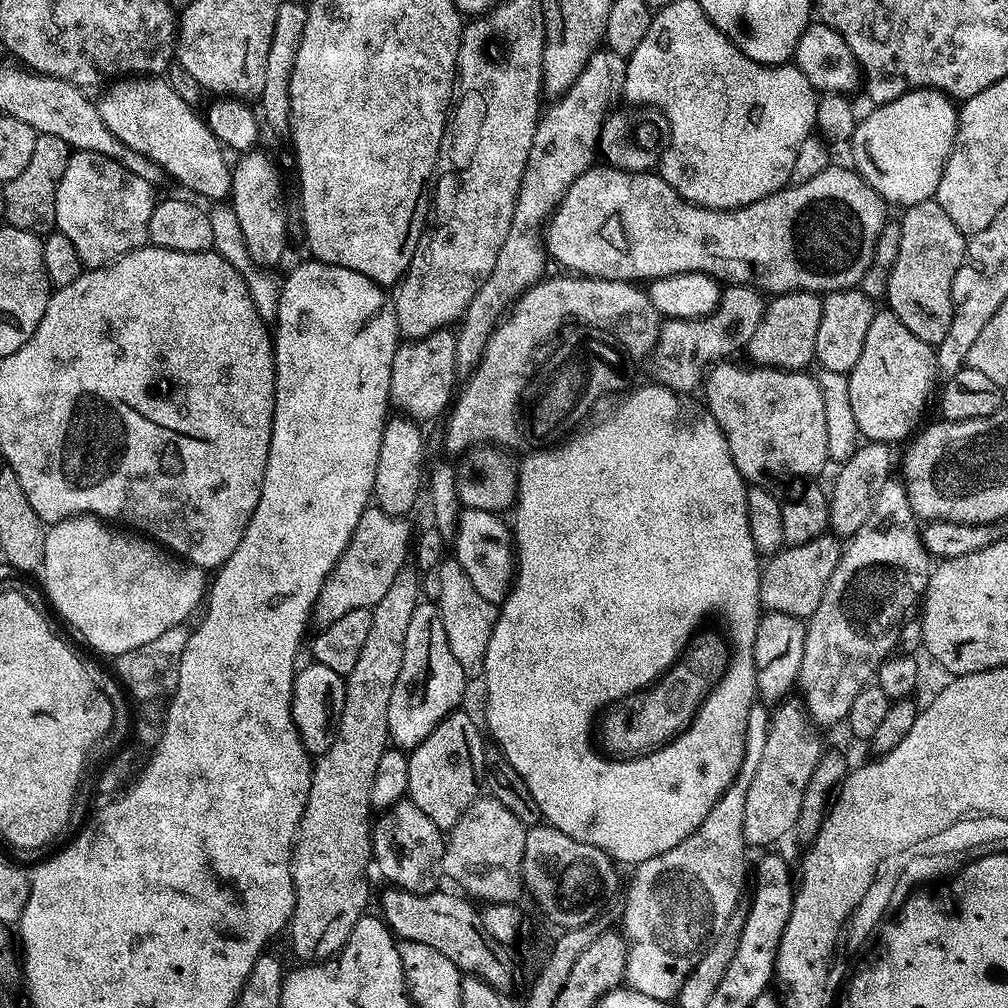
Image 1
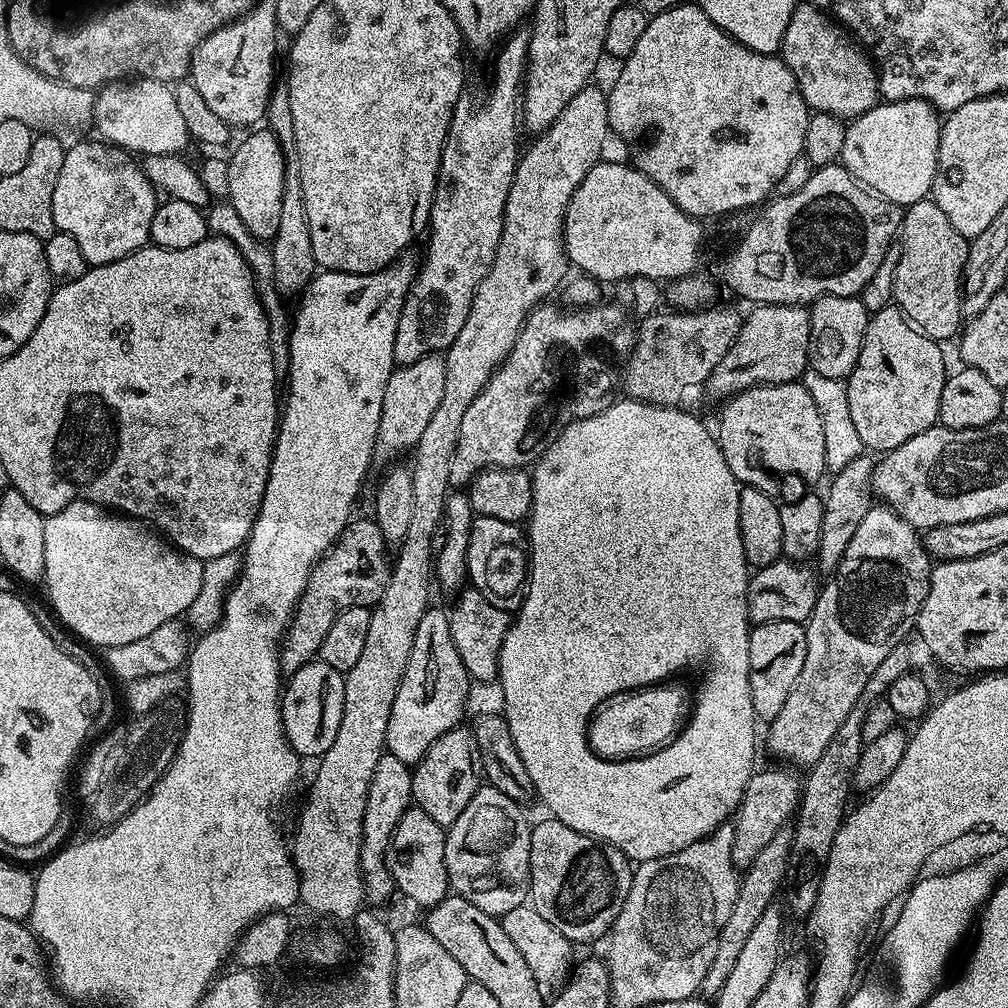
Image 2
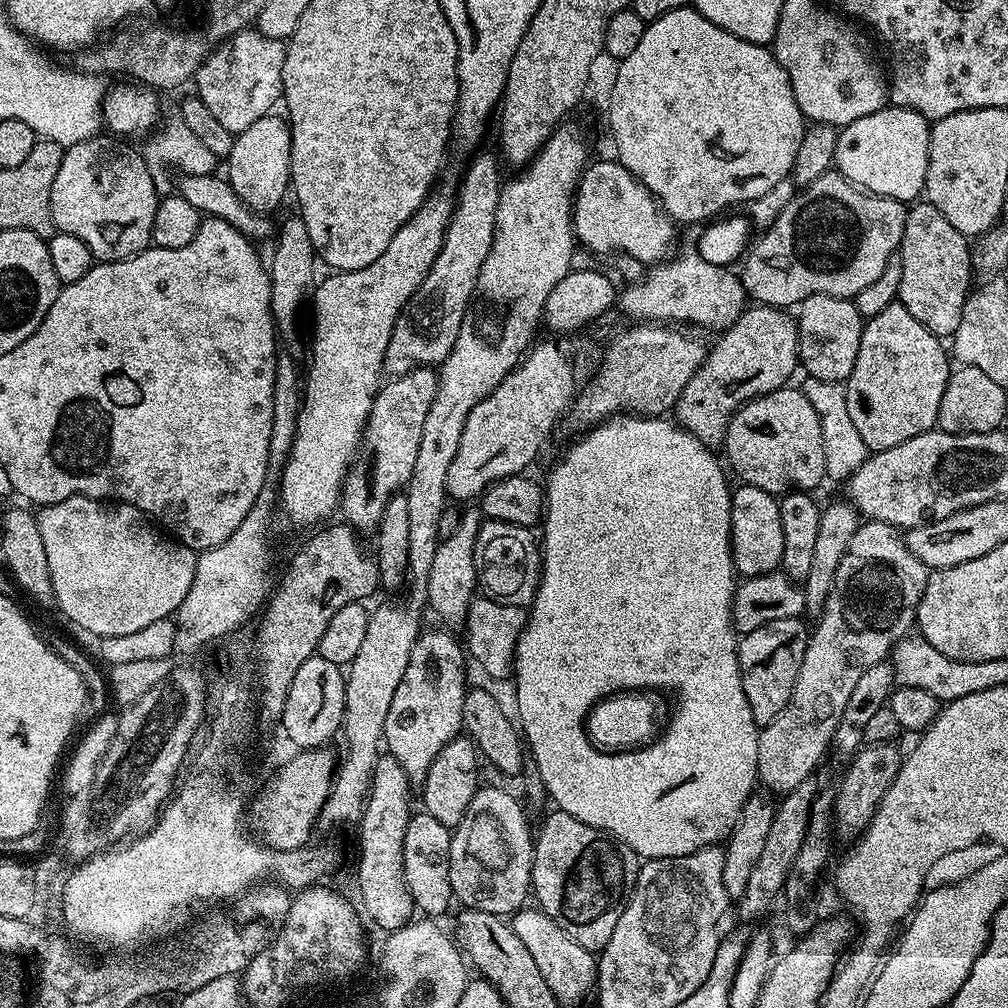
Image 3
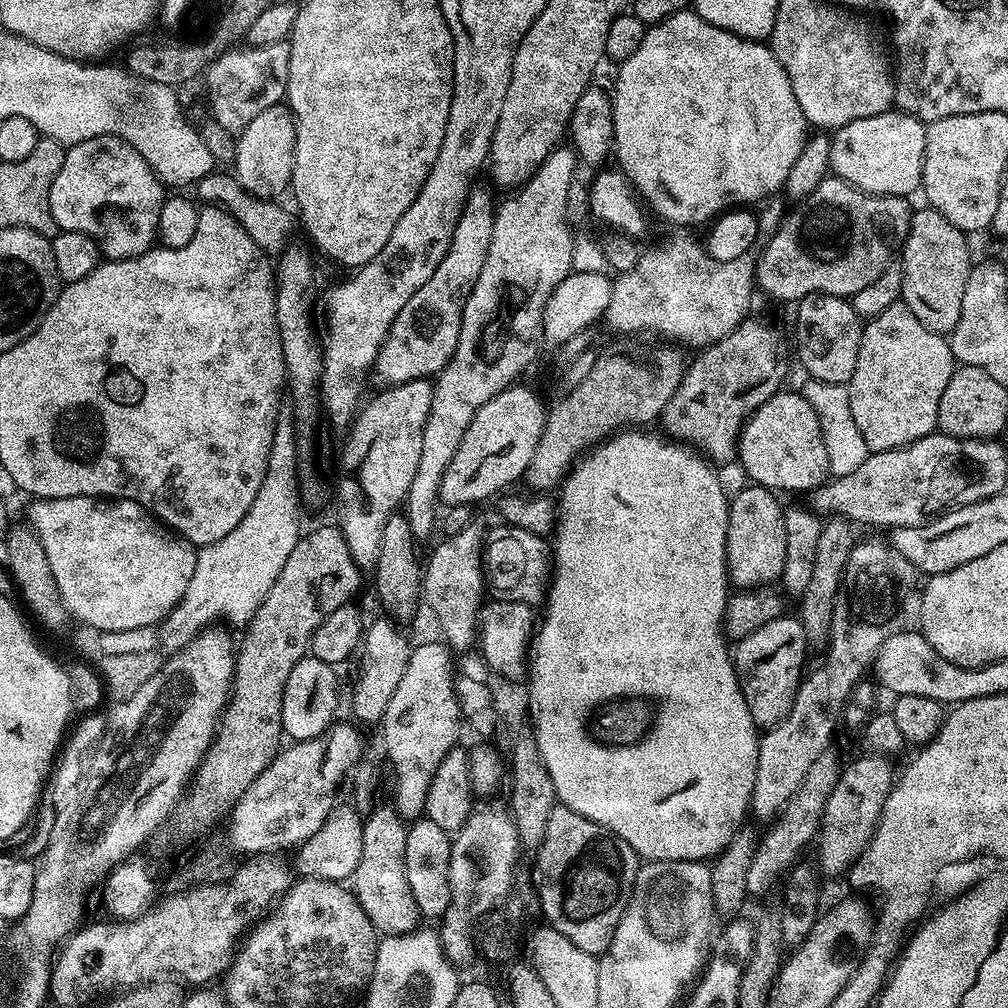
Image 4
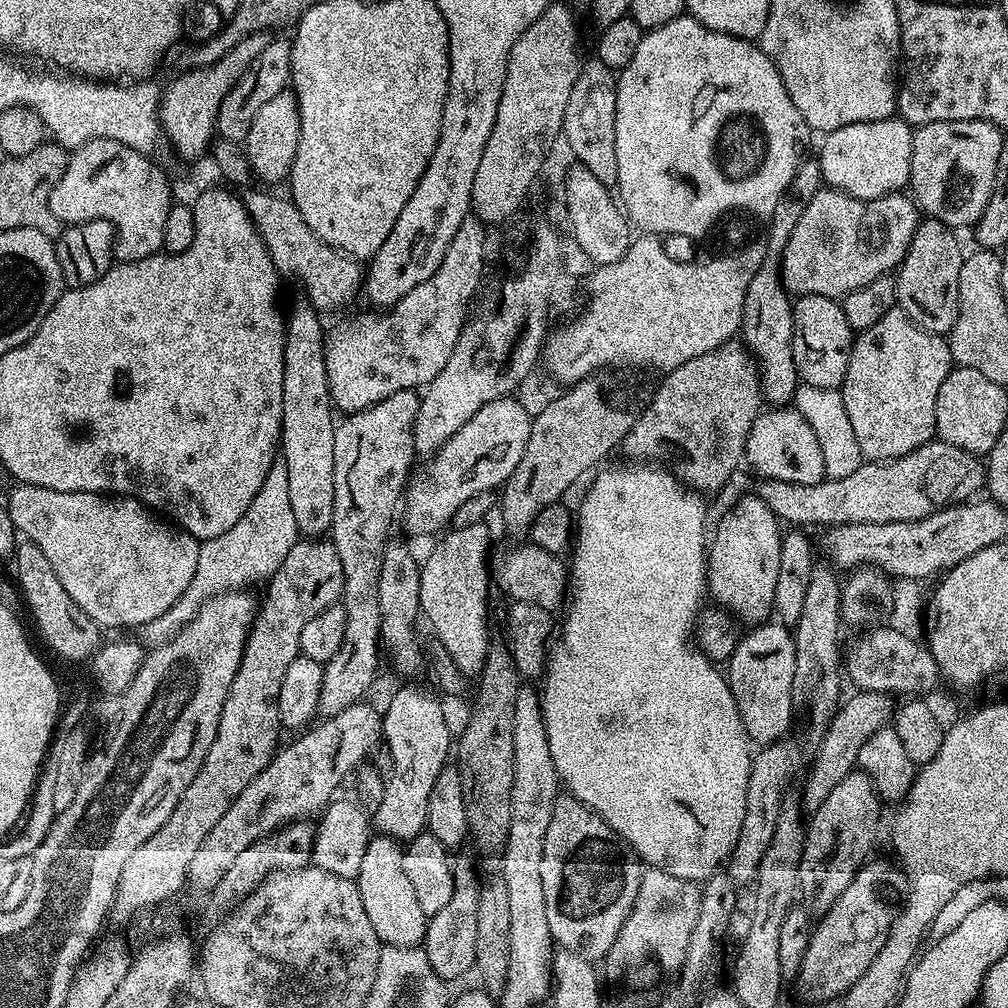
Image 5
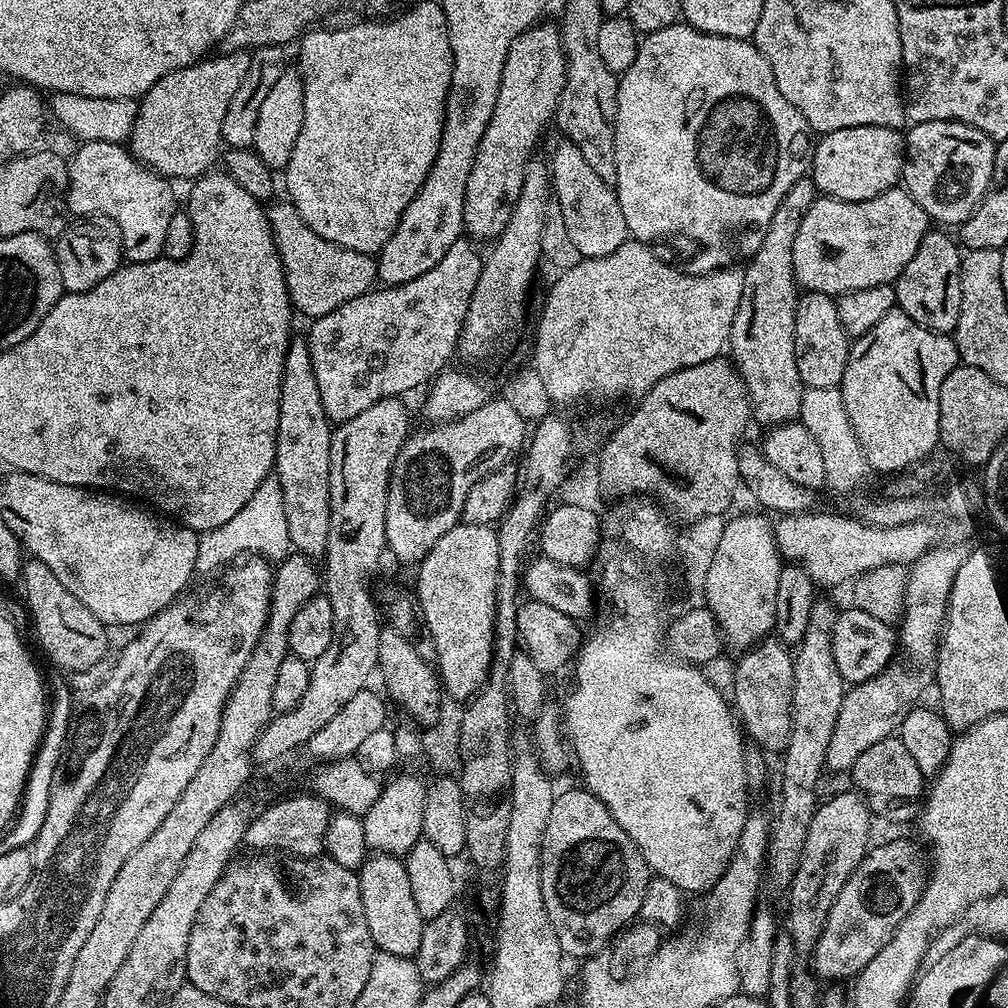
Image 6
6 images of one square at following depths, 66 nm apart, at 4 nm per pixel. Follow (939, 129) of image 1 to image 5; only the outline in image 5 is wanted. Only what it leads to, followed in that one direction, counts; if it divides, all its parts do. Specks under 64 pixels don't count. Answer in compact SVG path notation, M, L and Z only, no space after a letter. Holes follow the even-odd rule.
M893 118L878 122L854 122L823 137L818 159L825 185L859 200L877 200L909 187L913 125Z

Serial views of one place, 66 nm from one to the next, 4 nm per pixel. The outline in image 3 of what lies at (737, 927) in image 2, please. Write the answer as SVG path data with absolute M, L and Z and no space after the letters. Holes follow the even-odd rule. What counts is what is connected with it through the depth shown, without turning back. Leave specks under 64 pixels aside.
M809 778L798 782L794 790L783 793L781 804L778 804L774 818L770 822L770 834L766 834L766 843L762 845L762 854L750 870L750 882L746 882L746 890L739 897L740 916L744 920L756 920L772 903L777 903L783 893L786 874L790 866L794 866L794 858L798 858L798 850L802 846L802 838L806 838L806 826L810 822L810 810L816 801L818 787L815 779Z

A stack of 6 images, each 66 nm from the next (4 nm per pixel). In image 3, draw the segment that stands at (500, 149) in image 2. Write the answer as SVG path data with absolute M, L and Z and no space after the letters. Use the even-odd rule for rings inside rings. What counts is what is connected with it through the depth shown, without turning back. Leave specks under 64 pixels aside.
M483 152L469 159L473 160L464 172L460 196L458 192L452 220L444 232L444 245L430 274L426 274L422 286L416 288L410 302L396 319L390 342L384 351L384 372L393 377L404 376L415 368L432 368L443 364L454 346L454 338L458 338L468 305L476 295L482 262L486 262L486 254L490 254L490 246L494 242L496 211L502 187L501 161L495 155L492 157L490 153Z

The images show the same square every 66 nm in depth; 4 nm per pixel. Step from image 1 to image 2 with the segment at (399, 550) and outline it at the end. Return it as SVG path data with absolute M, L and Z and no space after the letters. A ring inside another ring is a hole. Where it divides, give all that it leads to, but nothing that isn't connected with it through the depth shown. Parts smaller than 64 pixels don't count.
M375 519L349 520L344 535L320 557L312 568L310 578L306 582L306 590L296 603L287 632L282 637L280 650L280 671L284 674L297 672L298 669L317 659L322 638L326 638L330 626L334 626L334 618L342 614L342 610L350 610L354 606L371 608L382 598L383 592L392 577L389 545Z

